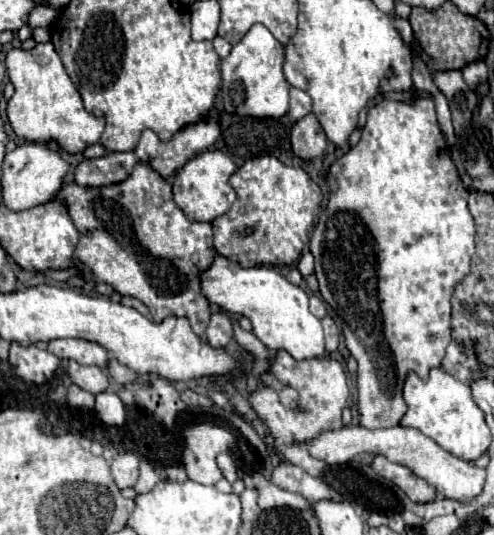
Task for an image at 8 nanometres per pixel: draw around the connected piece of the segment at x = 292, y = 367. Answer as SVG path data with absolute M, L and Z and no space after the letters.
M280 350L270 372L278 380L282 380L288 386L294 386L298 390L298 408L282 406L278 400L278 394L268 386L260 386L258 392L248 396L248 402L252 404L256 414L266 422L266 426L274 438L274 448L284 456L284 460L294 466L300 466L310 476L318 478L324 474L326 462L308 454L308 442L312 442L318 434L322 434L326 430L338 430L344 426L342 418L340 418L342 408L348 402L348 384L346 384L344 368L340 362L326 358L326 356L296 362L286 350Z

